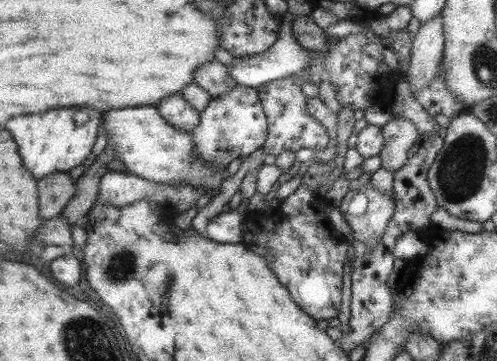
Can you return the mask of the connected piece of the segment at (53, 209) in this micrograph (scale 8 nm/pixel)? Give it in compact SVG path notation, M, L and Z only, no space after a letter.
M54 173L39 180L41 215L46 220L62 216L77 191L76 180L67 173Z

